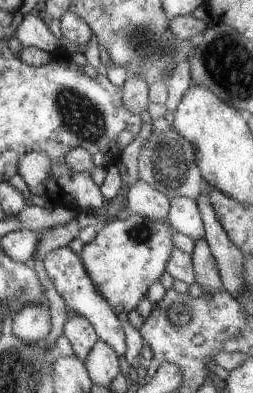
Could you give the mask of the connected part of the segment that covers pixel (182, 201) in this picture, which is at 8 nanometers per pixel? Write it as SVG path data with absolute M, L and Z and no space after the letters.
M174 197L169 201L171 207L167 218L168 224L171 224L177 232L189 236L195 242L202 240L205 230L196 201L186 197Z

